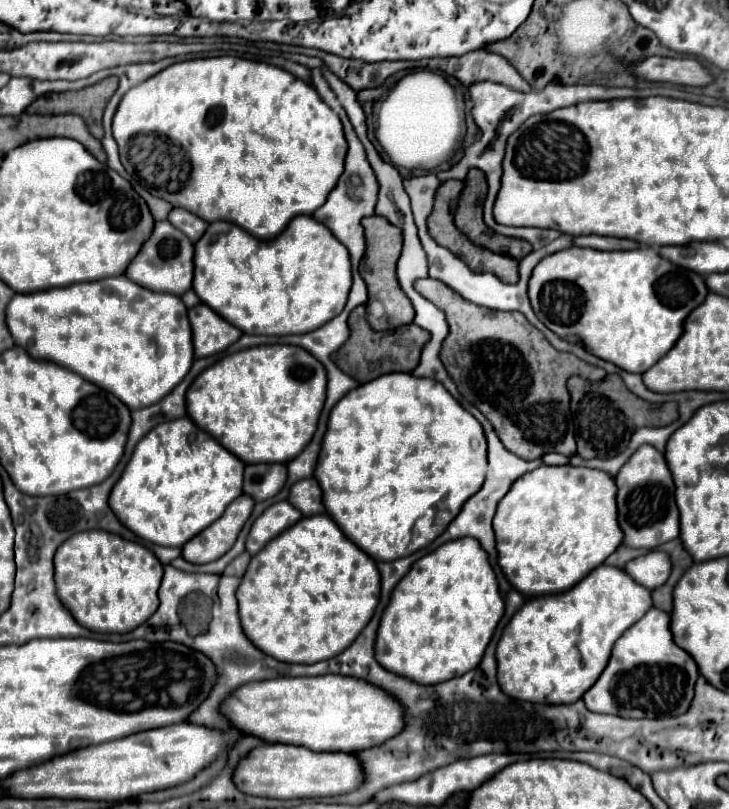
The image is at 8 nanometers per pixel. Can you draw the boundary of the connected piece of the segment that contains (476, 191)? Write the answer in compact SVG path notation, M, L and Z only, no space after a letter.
M471 169L463 183L465 183L465 187L461 191L457 211L453 217L457 229L463 235L467 235L471 243L485 247L493 253L509 255L517 261L523 259L525 255L529 255L533 251L533 247L529 243L525 243L523 239L509 239L509 237L497 235L495 231L489 231L489 227L485 227L483 215L481 215L483 199L487 195L487 183L485 183L483 171Z

